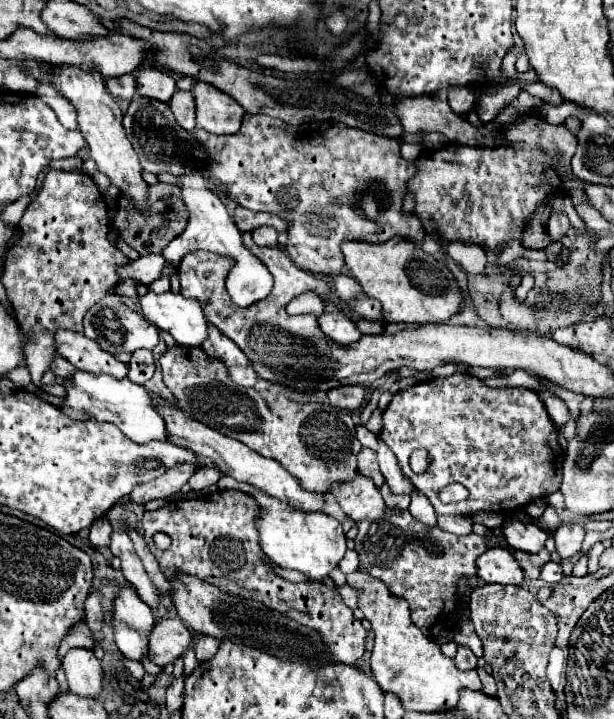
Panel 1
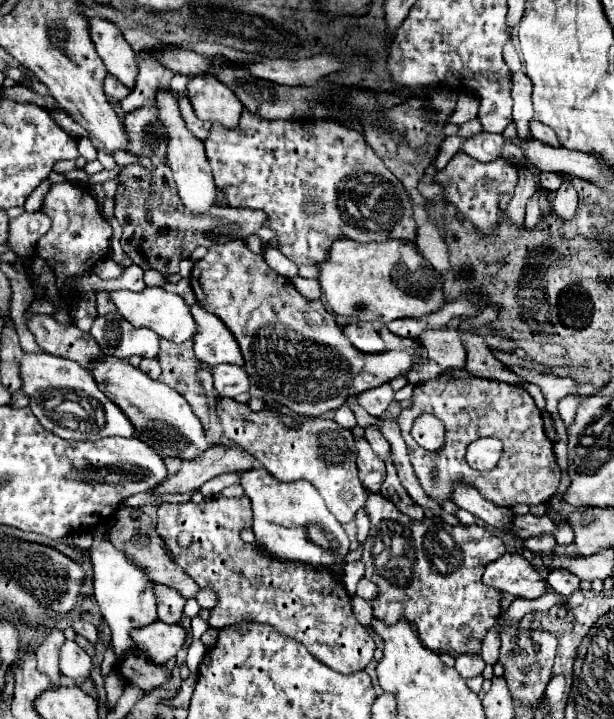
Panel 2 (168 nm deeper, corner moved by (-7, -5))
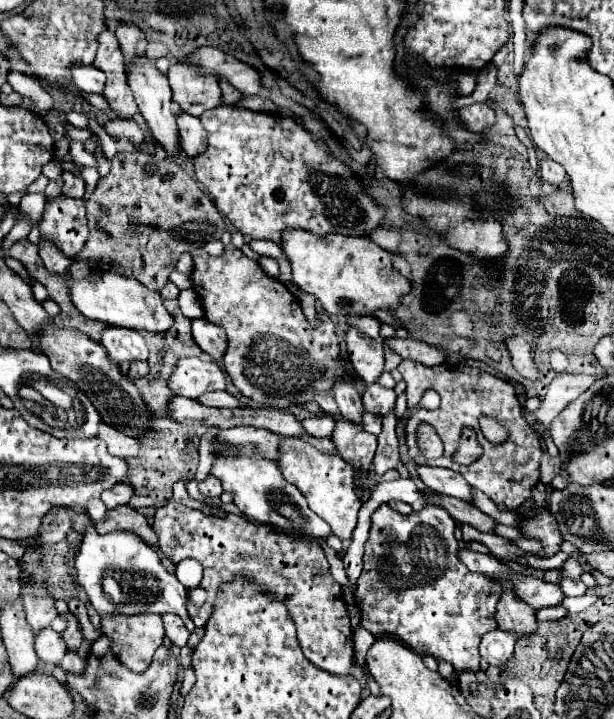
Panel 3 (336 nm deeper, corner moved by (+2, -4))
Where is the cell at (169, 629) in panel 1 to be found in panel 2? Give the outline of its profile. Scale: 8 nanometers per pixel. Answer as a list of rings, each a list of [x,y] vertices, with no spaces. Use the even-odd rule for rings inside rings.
[[[160,620],[132,630],[134,644],[154,664],[166,664],[170,658],[174,658],[184,646],[184,638],[186,630],[180,624],[164,624]]]

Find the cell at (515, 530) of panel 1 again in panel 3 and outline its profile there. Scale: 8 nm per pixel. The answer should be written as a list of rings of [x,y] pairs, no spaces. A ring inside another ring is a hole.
[[[419,467],[417,473],[429,489],[441,495],[451,495],[461,501],[473,503],[473,487],[465,481],[461,473],[453,469],[439,469],[439,467]]]

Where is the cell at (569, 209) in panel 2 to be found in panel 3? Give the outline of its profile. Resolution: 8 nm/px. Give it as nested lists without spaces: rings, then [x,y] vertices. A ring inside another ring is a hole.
[[[543,159],[541,165],[539,165],[539,171],[541,171],[541,179],[547,181],[547,183],[551,183],[553,187],[561,187],[563,181],[565,181],[565,177],[567,177],[565,169],[559,163],[551,161],[551,159]]]

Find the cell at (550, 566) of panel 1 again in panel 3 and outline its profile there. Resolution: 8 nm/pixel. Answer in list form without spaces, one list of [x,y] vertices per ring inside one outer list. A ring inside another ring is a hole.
[[[563,577],[559,581],[559,587],[561,587],[561,591],[563,591],[565,597],[581,597],[587,591],[587,587],[585,587],[583,581],[573,581],[573,579],[567,579],[567,577]]]

